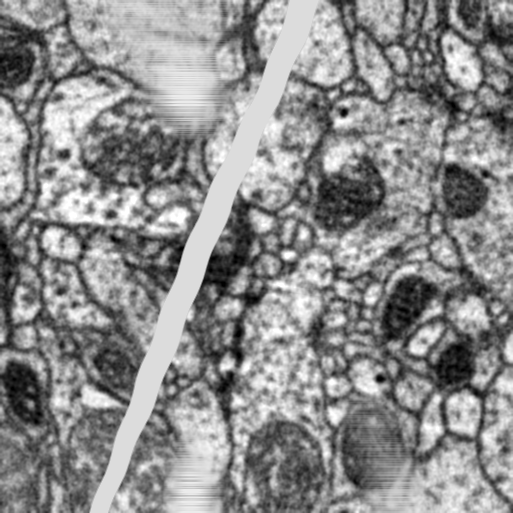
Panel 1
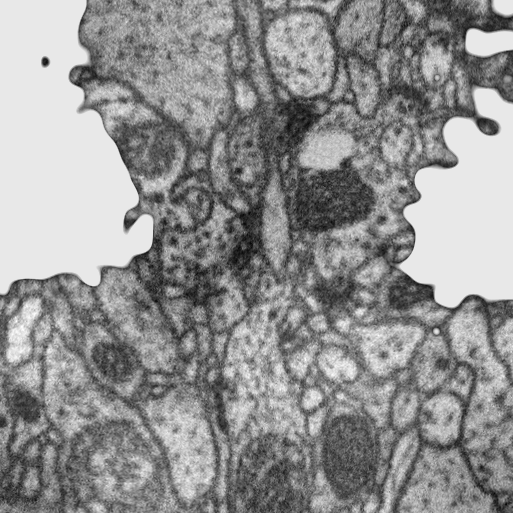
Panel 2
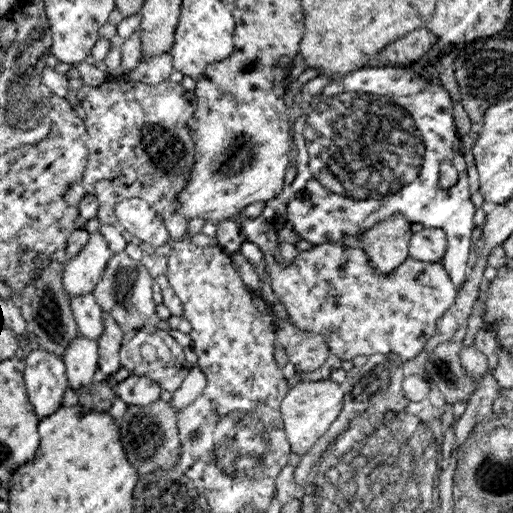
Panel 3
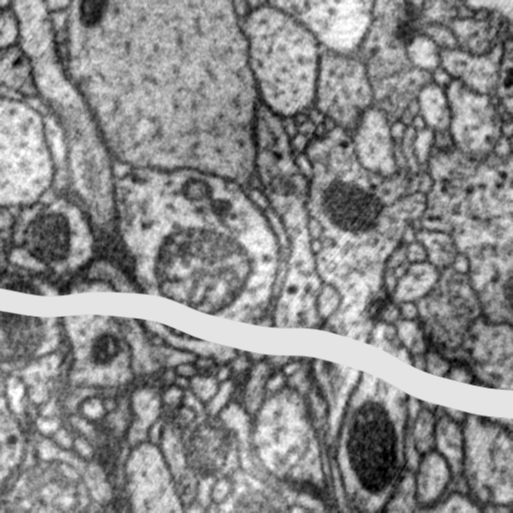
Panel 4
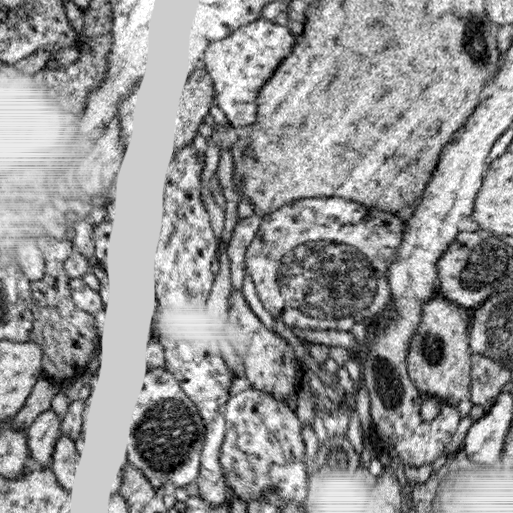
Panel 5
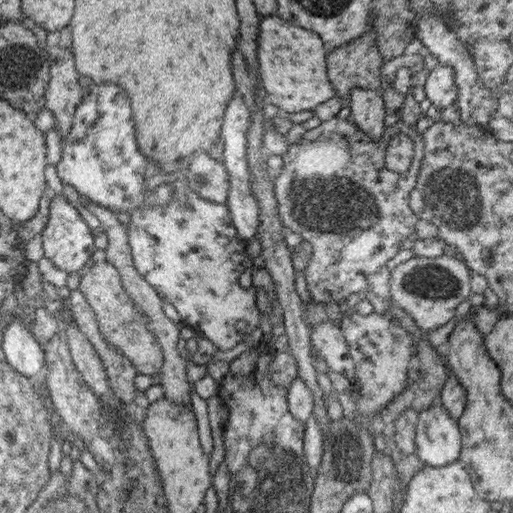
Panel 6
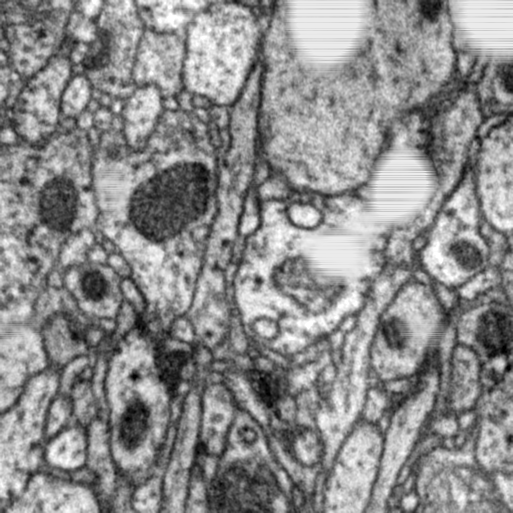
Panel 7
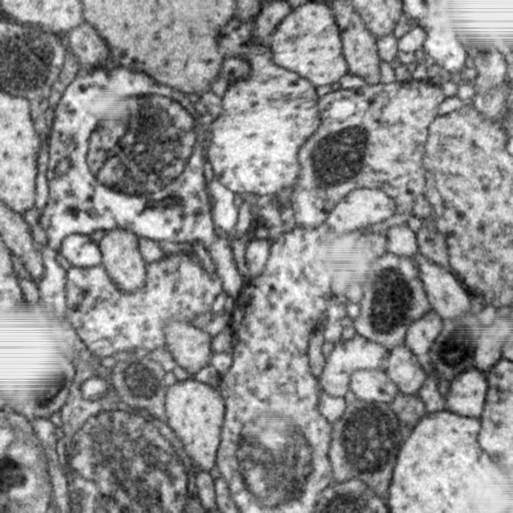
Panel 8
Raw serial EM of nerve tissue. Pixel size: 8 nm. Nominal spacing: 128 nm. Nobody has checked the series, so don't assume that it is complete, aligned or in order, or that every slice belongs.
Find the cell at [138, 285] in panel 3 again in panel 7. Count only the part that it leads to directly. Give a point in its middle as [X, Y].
[96, 289]

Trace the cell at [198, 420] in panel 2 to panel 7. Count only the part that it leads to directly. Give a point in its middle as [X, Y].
[347, 490]

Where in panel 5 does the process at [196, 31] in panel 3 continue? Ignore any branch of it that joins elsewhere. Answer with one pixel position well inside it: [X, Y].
[239, 65]

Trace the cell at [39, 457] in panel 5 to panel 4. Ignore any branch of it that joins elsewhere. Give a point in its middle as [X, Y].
[449, 440]

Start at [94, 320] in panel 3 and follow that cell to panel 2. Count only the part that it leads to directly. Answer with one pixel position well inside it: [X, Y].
[387, 347]

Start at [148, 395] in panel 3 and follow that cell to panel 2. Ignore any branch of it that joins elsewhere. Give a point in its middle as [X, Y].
[335, 364]

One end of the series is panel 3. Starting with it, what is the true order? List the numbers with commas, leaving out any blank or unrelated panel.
3, 8, 1, 2, 6, 7, 4, 5

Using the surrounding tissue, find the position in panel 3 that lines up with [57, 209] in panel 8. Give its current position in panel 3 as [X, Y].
[455, 205]

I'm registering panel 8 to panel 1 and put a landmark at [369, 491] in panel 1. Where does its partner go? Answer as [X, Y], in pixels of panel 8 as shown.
[365, 484]

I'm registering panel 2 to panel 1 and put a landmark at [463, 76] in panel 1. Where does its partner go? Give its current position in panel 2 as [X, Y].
[439, 62]

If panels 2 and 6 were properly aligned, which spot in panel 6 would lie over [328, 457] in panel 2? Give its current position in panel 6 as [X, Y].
[333, 452]

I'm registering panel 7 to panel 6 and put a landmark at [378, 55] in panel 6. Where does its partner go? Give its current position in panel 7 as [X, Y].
[133, 36]

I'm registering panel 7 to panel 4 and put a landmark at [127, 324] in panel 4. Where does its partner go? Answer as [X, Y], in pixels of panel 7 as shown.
[383, 311]

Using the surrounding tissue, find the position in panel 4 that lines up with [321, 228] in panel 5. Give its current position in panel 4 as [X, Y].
[200, 213]

